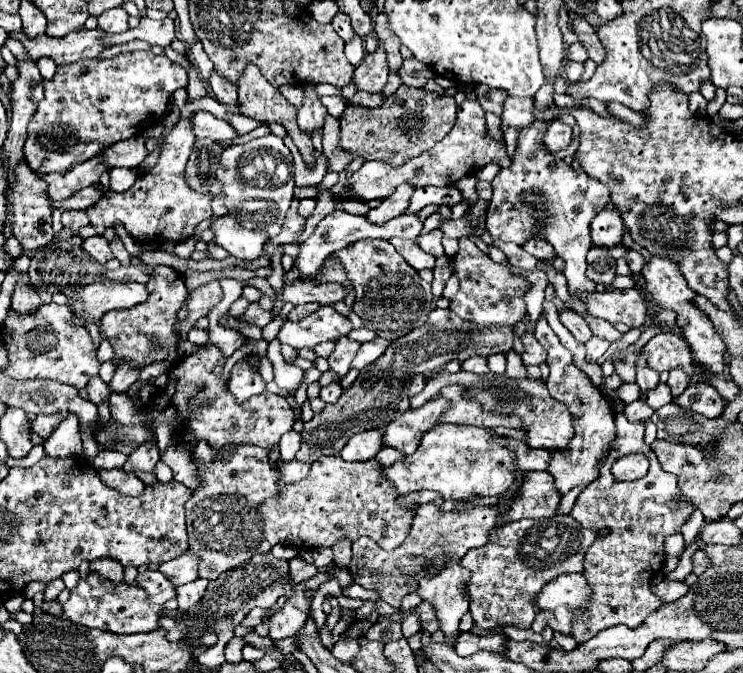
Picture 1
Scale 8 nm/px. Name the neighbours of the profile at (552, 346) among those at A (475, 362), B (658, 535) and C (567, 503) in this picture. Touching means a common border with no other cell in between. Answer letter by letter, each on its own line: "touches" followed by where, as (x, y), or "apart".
A: apart
B: touches (609, 451)
C: touches (573, 488)

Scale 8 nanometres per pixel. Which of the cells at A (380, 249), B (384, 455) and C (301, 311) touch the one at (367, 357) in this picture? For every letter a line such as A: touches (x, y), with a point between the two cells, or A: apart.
A: touches (384, 338)
B: apart
C: apart

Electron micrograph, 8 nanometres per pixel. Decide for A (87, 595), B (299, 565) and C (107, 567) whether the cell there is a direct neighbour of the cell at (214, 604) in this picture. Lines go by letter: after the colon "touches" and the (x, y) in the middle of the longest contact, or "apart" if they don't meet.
A: touches (159, 619)
B: touches (298, 580)
C: apart

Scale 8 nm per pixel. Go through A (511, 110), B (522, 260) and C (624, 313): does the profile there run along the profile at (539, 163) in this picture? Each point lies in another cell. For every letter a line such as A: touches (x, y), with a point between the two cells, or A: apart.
A: touches (528, 125)
B: touches (509, 241)
C: touches (585, 292)

